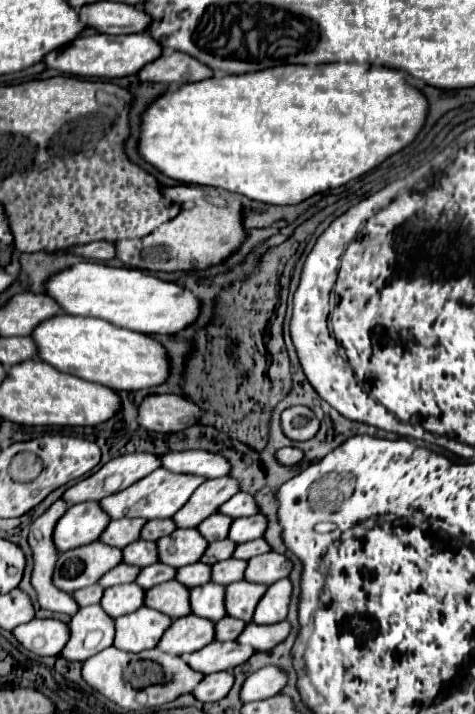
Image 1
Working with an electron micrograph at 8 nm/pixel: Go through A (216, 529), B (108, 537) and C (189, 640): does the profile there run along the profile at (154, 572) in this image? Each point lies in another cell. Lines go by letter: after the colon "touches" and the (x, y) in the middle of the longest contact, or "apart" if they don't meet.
A: apart
B: apart
C: apart

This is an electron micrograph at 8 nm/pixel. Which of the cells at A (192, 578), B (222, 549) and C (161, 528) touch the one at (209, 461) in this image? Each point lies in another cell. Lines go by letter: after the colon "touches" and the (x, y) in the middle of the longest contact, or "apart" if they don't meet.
A: apart
B: apart
C: apart

